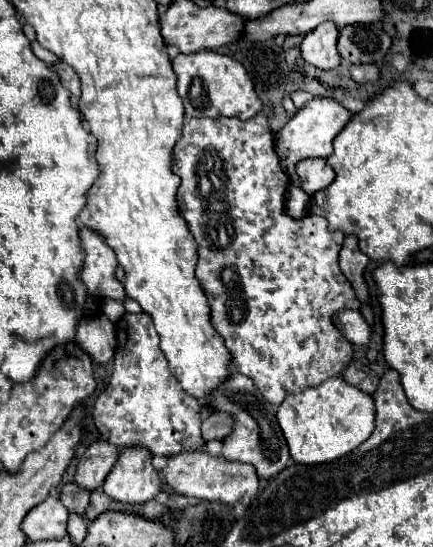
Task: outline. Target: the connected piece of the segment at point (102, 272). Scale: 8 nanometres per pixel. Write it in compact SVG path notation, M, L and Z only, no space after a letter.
M90 229L80 231L80 241L86 253L82 283L86 285L88 293L94 297L112 297L116 301L124 301L126 291L124 285L116 279L118 261L112 249L98 233L92 233Z

